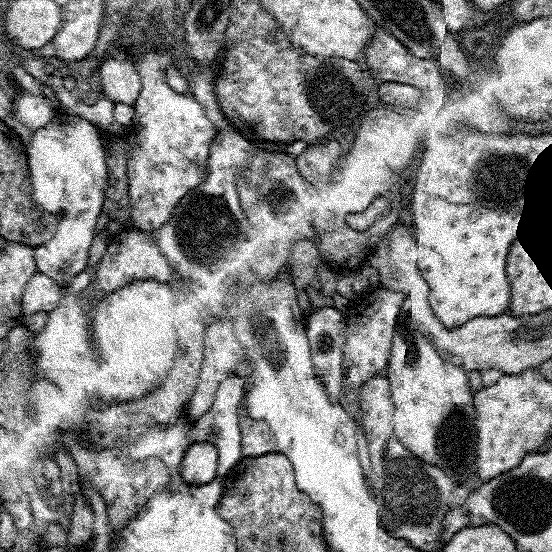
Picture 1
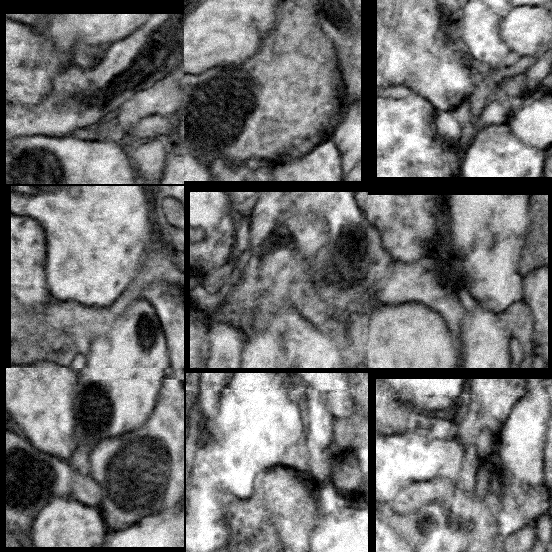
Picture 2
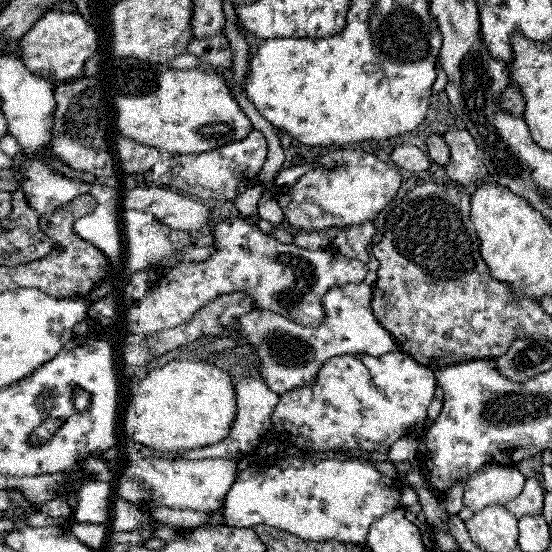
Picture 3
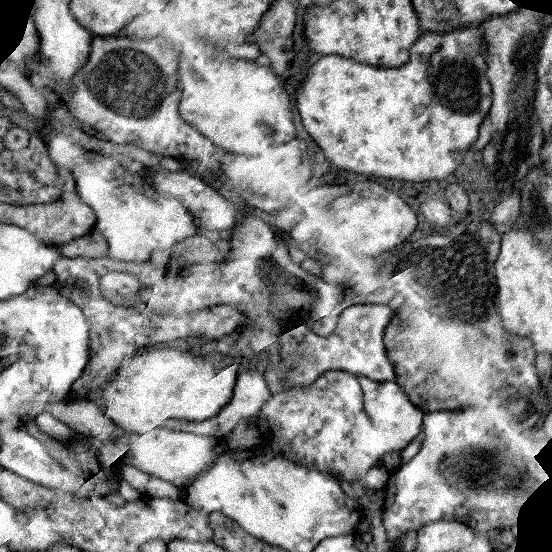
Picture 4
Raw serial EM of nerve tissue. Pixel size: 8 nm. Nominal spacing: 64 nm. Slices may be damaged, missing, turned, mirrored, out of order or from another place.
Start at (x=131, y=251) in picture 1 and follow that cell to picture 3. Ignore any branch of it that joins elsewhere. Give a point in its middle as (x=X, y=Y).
(x=252, y=424)

